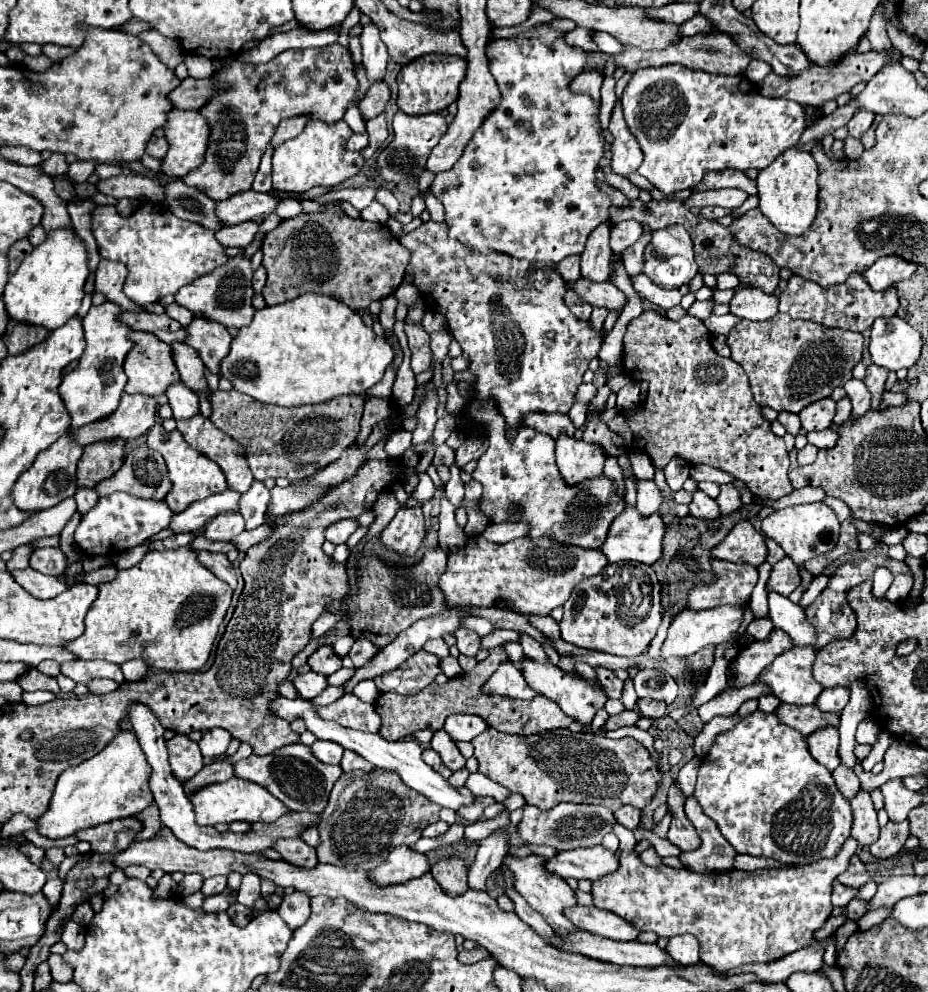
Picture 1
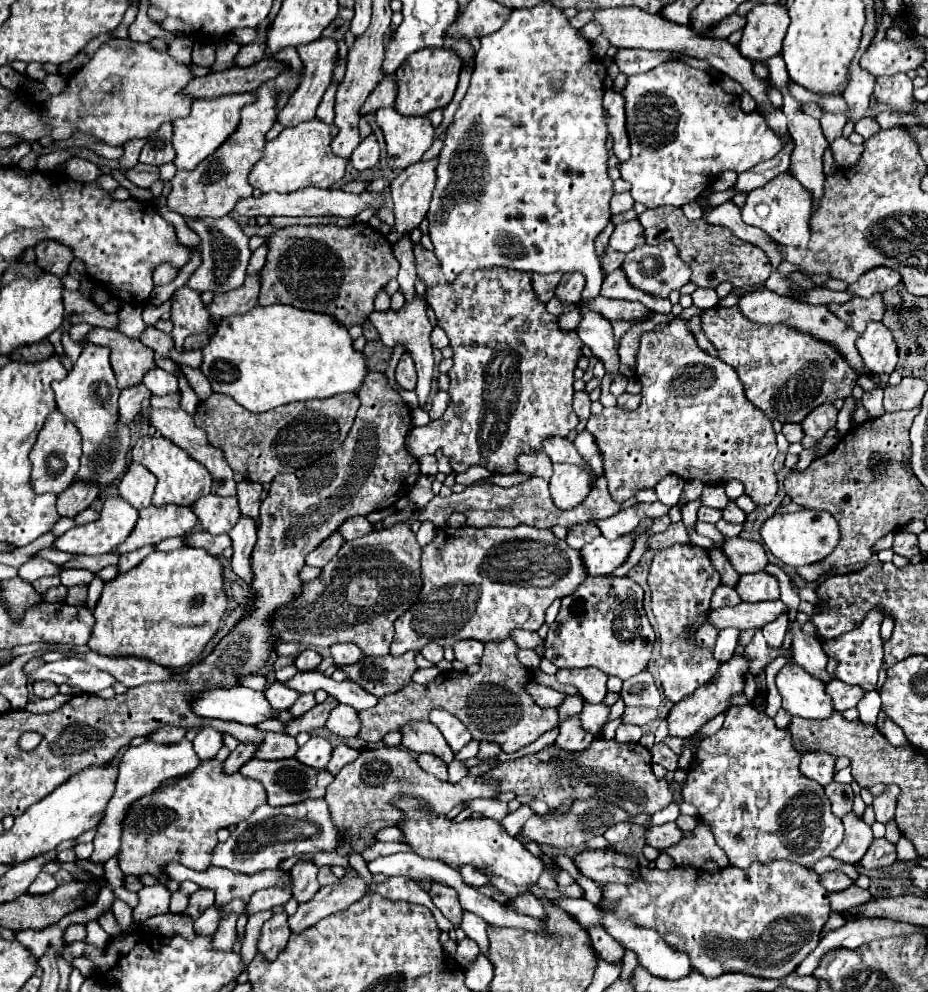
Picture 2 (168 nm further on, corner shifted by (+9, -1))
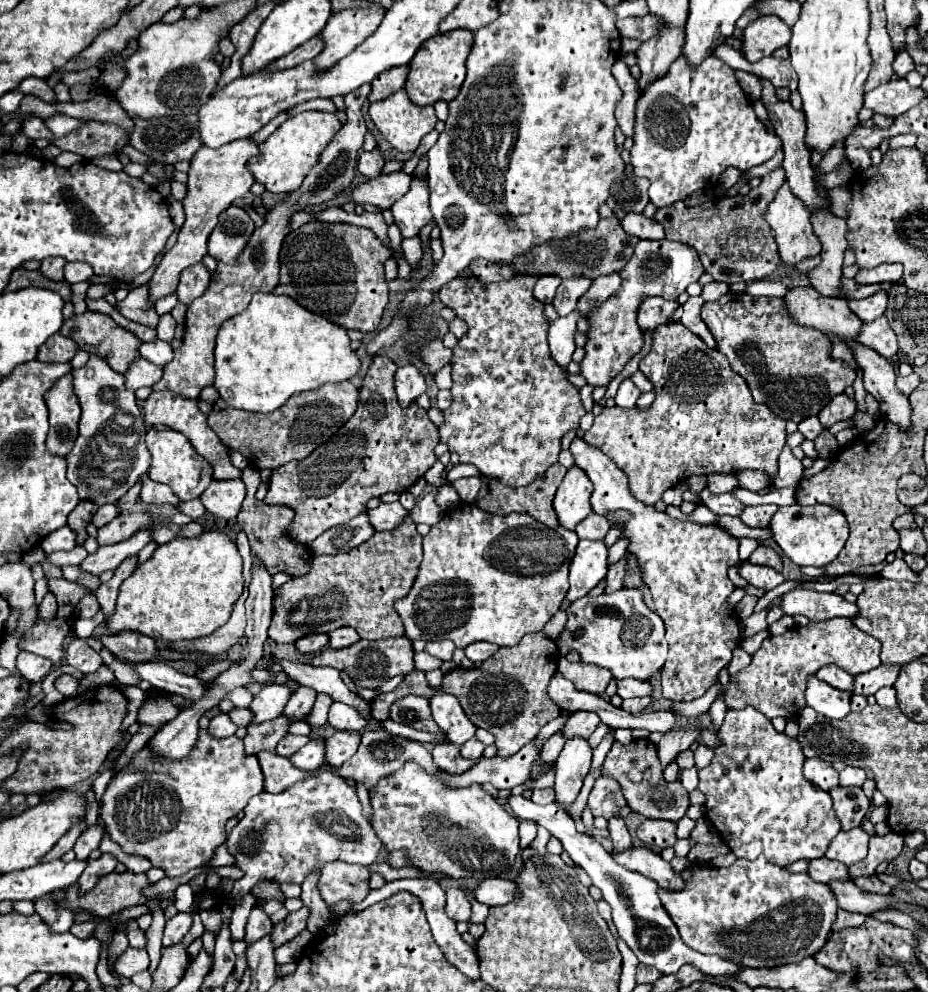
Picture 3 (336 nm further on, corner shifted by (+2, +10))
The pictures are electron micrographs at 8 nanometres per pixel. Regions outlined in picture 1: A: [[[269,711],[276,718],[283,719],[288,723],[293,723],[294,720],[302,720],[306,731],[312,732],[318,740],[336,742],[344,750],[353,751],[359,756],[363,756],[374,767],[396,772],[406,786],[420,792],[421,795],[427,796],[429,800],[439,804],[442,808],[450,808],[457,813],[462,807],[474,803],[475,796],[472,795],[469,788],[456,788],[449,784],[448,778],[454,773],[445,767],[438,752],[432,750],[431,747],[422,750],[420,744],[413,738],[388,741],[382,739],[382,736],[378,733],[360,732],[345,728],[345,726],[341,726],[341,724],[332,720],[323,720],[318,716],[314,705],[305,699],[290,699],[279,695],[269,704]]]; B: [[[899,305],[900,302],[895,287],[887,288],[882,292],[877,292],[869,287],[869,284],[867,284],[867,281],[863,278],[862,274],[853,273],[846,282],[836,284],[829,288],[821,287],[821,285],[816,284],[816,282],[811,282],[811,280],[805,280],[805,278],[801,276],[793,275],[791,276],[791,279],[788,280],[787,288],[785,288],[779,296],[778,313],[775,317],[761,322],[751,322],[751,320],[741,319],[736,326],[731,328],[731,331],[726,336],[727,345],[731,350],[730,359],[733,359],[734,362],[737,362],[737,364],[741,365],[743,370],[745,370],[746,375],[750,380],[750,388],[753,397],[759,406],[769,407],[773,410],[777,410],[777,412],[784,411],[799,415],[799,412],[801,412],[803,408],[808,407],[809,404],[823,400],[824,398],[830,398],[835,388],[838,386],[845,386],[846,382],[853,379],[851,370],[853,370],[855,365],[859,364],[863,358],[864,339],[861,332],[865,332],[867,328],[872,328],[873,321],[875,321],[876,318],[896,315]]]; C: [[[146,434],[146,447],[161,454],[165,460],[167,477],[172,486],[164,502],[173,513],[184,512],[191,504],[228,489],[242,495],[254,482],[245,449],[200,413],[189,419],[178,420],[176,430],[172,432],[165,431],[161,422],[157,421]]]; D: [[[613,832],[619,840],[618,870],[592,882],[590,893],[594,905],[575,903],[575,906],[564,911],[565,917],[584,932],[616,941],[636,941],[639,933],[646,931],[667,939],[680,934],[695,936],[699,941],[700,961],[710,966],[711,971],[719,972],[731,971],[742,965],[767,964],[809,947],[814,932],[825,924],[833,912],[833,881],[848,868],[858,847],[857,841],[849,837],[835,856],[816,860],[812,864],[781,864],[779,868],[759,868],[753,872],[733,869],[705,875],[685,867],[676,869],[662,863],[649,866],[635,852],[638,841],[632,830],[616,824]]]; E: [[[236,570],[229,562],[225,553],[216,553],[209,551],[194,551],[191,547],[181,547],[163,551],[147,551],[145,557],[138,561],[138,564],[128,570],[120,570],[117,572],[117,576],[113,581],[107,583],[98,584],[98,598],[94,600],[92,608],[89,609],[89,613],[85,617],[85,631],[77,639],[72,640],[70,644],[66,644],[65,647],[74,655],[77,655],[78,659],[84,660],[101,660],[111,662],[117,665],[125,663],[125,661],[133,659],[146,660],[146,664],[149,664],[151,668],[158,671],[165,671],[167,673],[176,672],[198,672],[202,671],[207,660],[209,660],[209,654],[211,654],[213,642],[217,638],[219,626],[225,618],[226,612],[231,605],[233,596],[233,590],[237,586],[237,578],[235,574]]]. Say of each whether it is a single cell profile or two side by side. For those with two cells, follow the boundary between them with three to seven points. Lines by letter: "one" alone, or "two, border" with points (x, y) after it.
A: two, border (422, 750), (421, 757), (423, 760), (447, 779)
B: two, border (778, 313), (783, 312), (794, 318), (810, 319), (824, 327), (839, 327), (860, 333)
C: two, border (176, 430), (192, 447), (216, 463), (225, 478), (228, 488)
D: two, border (594, 905), (613, 911), (626, 919), (639, 932)
E: two, border (196, 551), (197, 559), (221, 579), (231, 591)

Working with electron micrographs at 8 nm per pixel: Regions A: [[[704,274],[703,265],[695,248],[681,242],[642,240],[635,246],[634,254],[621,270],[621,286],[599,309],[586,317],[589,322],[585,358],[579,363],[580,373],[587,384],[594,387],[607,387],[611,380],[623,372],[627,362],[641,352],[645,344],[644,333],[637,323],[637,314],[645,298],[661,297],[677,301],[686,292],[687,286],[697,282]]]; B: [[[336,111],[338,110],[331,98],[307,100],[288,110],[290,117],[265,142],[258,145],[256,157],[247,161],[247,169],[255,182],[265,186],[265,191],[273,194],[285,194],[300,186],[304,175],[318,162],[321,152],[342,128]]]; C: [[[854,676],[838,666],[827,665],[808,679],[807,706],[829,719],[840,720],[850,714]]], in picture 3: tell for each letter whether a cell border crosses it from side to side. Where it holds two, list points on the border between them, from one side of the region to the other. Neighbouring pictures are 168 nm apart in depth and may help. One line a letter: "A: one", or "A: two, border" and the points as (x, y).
A: one
B: two, border (335, 114), (321, 110), (302, 110), (290, 117)
C: two, border (816, 674), (819, 680), (825, 681), (837, 689), (851, 693)

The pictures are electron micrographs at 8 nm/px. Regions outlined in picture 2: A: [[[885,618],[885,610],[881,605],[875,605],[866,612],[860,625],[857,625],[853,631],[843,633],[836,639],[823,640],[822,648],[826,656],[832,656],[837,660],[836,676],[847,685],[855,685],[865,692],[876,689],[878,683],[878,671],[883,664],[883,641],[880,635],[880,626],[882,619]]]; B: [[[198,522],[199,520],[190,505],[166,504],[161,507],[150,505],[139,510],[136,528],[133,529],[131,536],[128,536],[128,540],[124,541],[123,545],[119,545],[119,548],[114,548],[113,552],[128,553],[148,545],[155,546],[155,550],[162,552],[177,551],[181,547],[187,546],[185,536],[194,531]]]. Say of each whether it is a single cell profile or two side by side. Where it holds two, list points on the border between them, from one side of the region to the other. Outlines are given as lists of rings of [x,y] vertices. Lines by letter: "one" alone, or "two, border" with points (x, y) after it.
A: one
B: two, border (184, 536), (171, 536), (154, 545)

